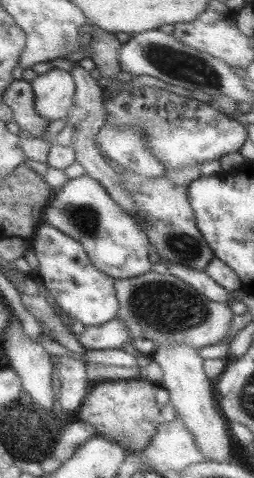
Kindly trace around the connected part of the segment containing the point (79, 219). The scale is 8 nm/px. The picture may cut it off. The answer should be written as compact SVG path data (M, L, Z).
M87 174L71 179L67 185L55 190L44 221L82 242L93 264L117 280L138 277L153 268L153 262L149 260L149 249L153 244L147 232L132 214L111 198L99 180Z

